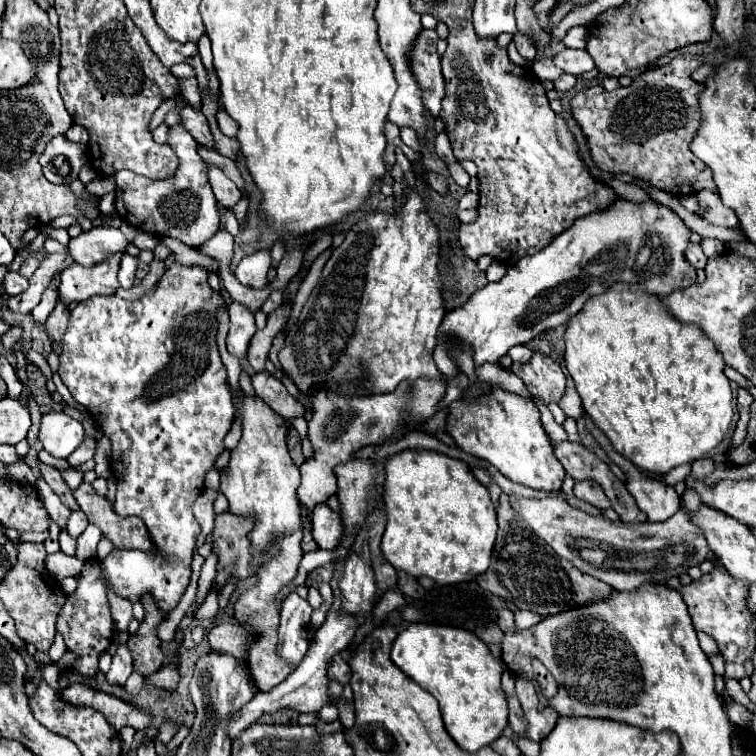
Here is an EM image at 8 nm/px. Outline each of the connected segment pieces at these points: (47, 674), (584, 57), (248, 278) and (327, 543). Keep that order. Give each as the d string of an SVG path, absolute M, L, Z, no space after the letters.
M50 663L50 665L42 665L40 669L42 669L42 675L44 675L46 683L48 683L54 691L60 693L60 685L58 685L58 677L60 677L60 671L58 671L58 669L60 669L60 667L54 665L54 663Z
M564 49L553 58L553 62L564 73L570 73L576 77L594 69L594 61L590 59L586 49Z
M260 250L248 257L244 257L234 275L236 279L246 285L246 287L252 287L252 289L264 289L268 285L268 279L266 279L266 273L271 266L271 254L269 250Z
M318 505L312 515L314 525L314 541L320 545L320 549L334 551L342 541L342 519L338 513L334 513L328 505Z

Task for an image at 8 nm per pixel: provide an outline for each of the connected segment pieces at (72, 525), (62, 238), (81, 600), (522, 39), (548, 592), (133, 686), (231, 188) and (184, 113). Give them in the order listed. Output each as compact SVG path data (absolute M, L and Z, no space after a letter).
M74 511L72 515L70 515L70 521L68 521L68 533L70 533L70 537L78 537L84 529L86 529L86 525L88 525L88 519L86 519L86 515L84 515L84 511Z
M43 225L41 229L46 231L47 238L57 240L64 246L66 246L70 240L70 236L66 228L52 228L49 225Z
M88 559L84 563L84 569L78 577L78 589L68 595L62 611L58 613L56 631L62 635L66 643L66 651L78 655L78 659L72 665L64 665L64 669L76 671L84 677L94 677L98 673L98 657L100 653L108 651L114 641L114 621L110 617L110 605L106 599L106 587L98 579L98 563L94 559Z
M516 33L512 41L514 41L518 53L520 53L526 61L534 61L534 55L536 55L536 43L534 43L534 39L532 39L530 35Z
M502 493L496 509L498 535L492 551L492 563L482 575L476 577L482 589L510 601L518 609L528 609L544 617L580 607L594 599L604 599L604 595L612 591L612 587L606 583L578 571L570 561L556 557L556 551L544 539L534 535L534 531L530 531L520 517L514 515L516 513L510 505L510 497Z
M134 671L134 673L130 675L130 679L126 681L126 691L132 693L132 695L138 695L140 689L142 689L142 681L144 681L144 677L142 677L138 671Z
M210 167L208 177L210 177L210 185L214 189L214 195L216 195L218 203L228 207L228 205L236 205L240 201L242 193L238 191L238 187L218 167Z
M188 103L180 105L180 107L174 107L174 111L182 117L182 125L184 129L204 147L208 149L214 149L214 141L212 141L212 135L210 135L210 127L208 127L208 121L206 117L200 113L200 111L194 111Z

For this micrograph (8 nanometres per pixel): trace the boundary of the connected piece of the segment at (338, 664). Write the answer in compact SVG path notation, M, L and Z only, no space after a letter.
M334 655L332 663L328 667L328 679L330 681L338 681L342 685L346 685L350 681L350 667L340 655Z

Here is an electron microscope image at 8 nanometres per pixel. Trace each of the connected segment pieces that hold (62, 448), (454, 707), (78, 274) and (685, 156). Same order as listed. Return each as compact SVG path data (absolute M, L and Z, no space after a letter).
M62 413L42 415L40 441L44 449L54 457L68 457L84 439L84 427L80 421Z
M412 623L410 627L402 629L398 639L394 641L392 661L412 681L416 681L422 689L426 689L430 695L436 697L446 731L464 751L476 753L478 749L492 745L506 729L506 725L508 725L508 699L500 687L500 675L504 671L504 663L500 659L494 659L488 645L484 641L480 641L474 633L470 633L466 629L458 629L458 627L448 627L448 625Z
M114 253L110 259L94 265L94 267L82 267L78 263L70 265L60 275L60 287L58 297L66 305L86 301L94 295L114 295L120 287L116 273L120 265L122 253Z
M678 55L670 63L642 73L630 87L604 91L602 85L594 85L578 91L570 101L572 117L590 145L594 165L600 171L642 177L678 199L696 195L700 189L716 191L710 167L690 151L690 141L700 125L698 95L702 91L702 83L692 81L690 73L700 65L700 57Z

